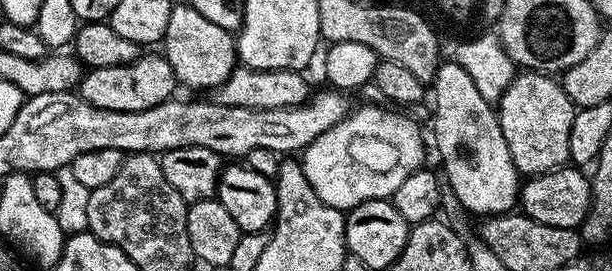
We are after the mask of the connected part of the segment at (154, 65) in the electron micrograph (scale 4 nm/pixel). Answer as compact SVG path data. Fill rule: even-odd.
M140 55L137 60L121 67L101 67L92 69L82 74L81 80L77 86L77 92L80 97L85 99L93 107L101 107L105 111L145 111L149 107L157 107L161 103L172 100L176 96L177 82L173 67L169 67L166 56L147 57Z

